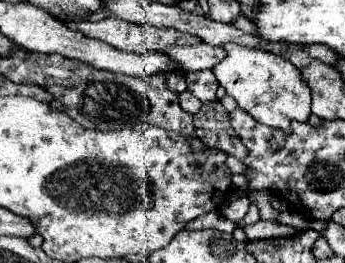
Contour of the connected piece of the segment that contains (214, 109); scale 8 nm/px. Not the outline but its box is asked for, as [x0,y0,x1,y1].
[194,102,248,162]

